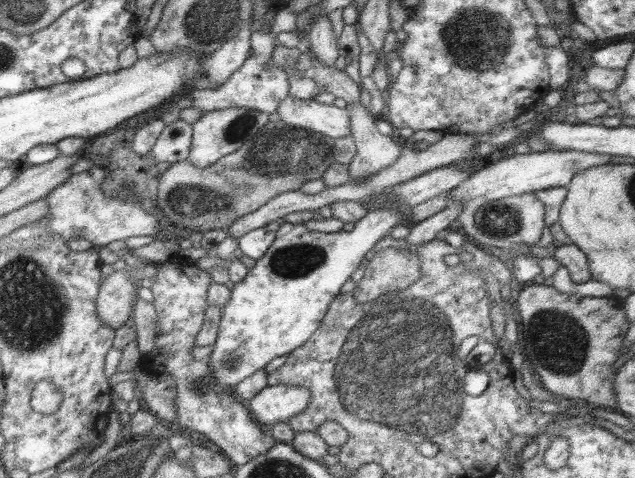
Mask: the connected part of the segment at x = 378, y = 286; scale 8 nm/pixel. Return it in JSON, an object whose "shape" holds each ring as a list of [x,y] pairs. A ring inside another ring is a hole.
{"shape":[[[387,247],[375,252],[362,278],[351,291],[354,301],[366,303],[383,293],[406,289],[420,277],[419,261],[406,248]]]}

